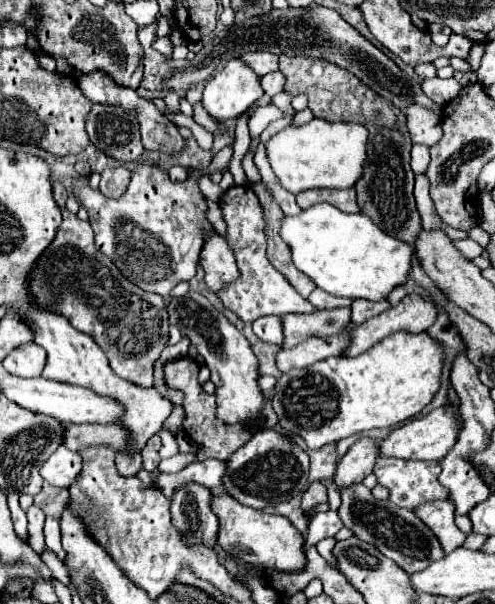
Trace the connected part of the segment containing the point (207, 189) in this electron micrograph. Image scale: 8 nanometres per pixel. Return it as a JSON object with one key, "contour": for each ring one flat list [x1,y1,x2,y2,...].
{"contour":[[200,176,200,180,198,180,198,188,200,188,200,192,208,198,208,200,214,200,214,202,218,202,220,198,220,194,222,194,222,188,218,186,218,184,214,184,208,176]]}

